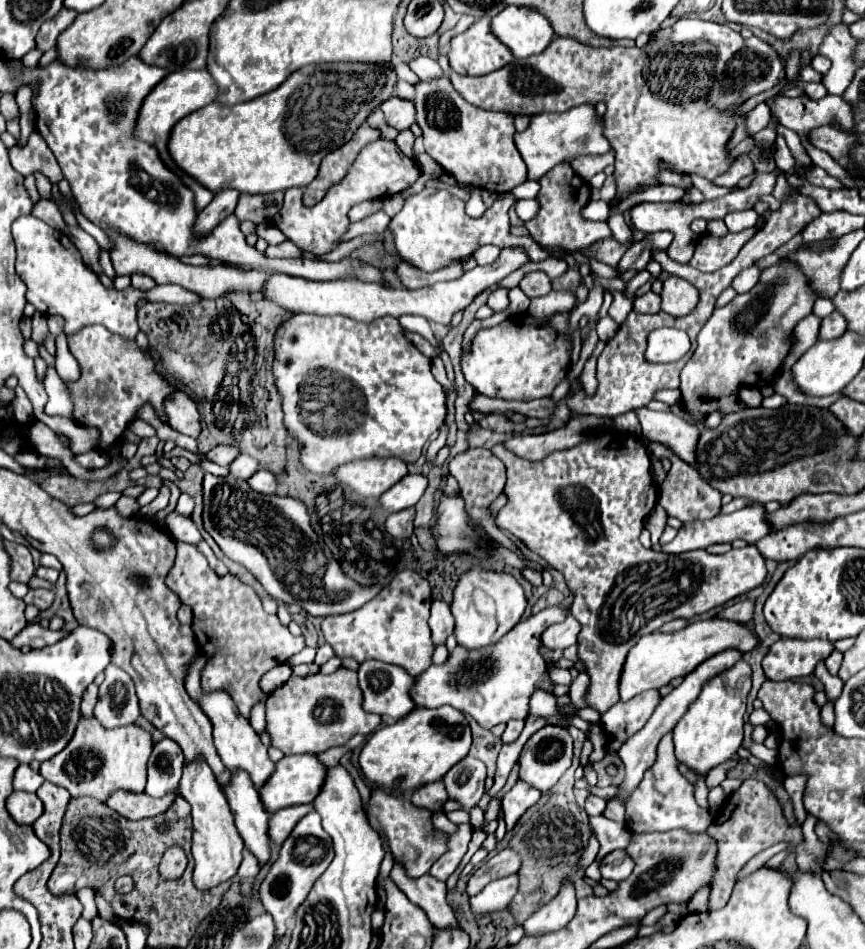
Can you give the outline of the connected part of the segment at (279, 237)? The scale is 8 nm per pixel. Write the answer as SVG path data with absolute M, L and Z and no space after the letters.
M263 222L257 225L257 236L265 239L269 245L277 245L285 241L287 238L276 226L268 222Z

